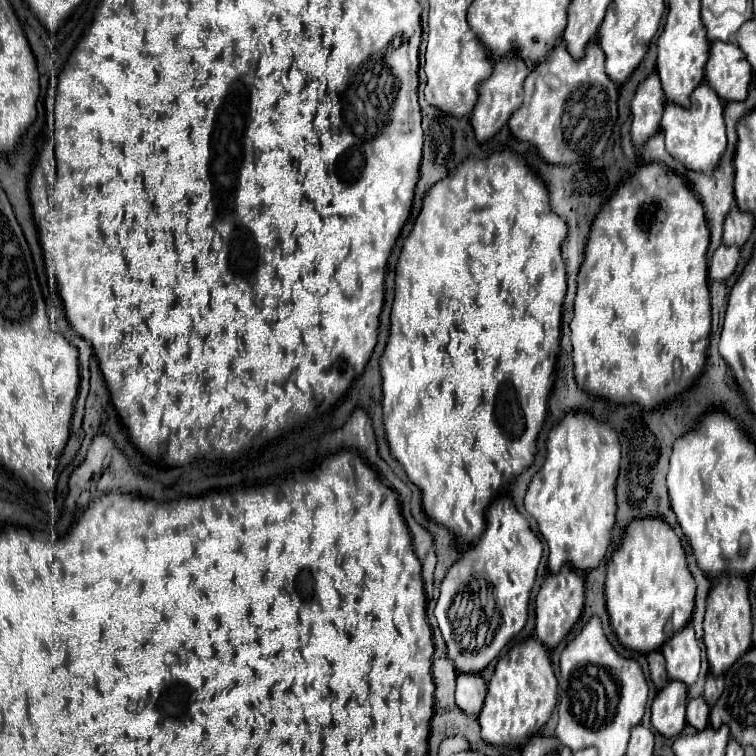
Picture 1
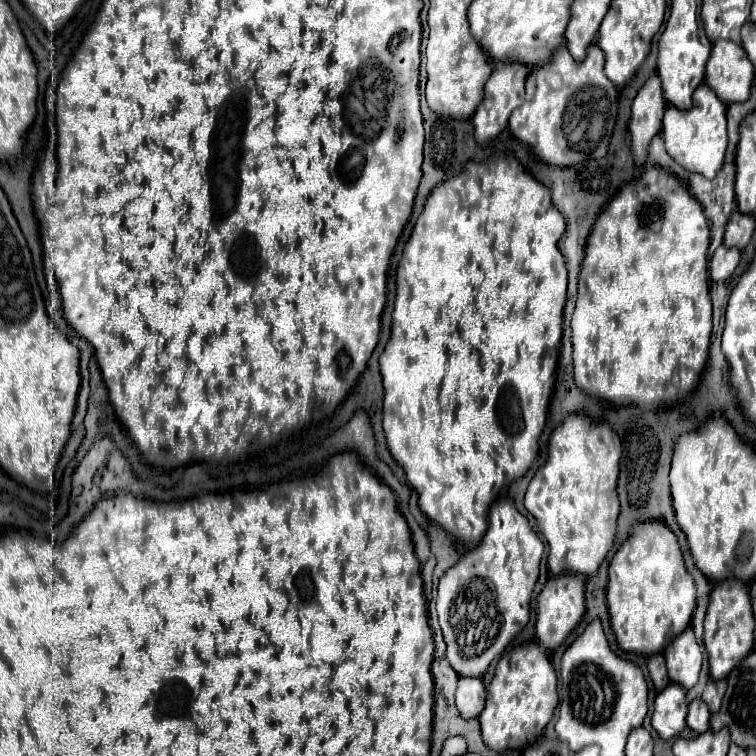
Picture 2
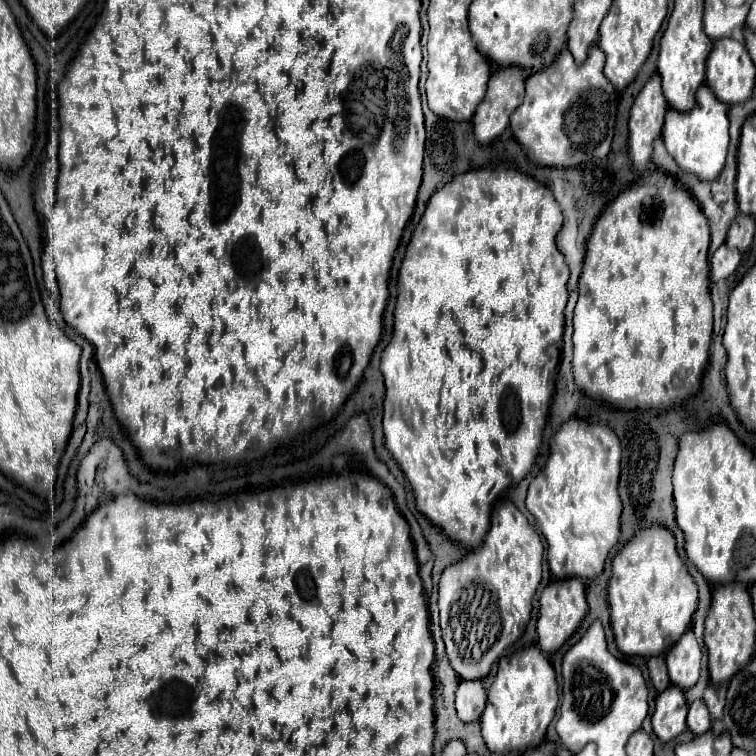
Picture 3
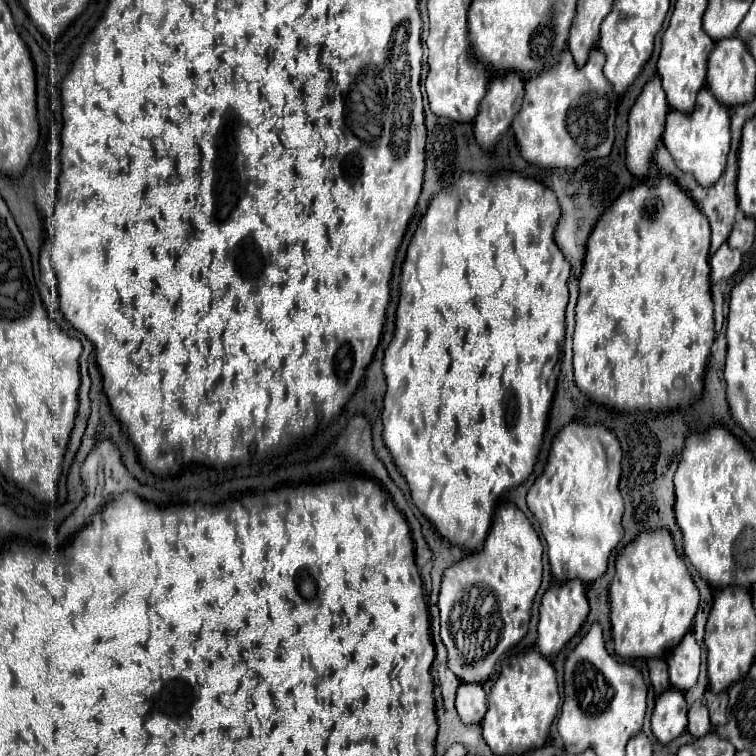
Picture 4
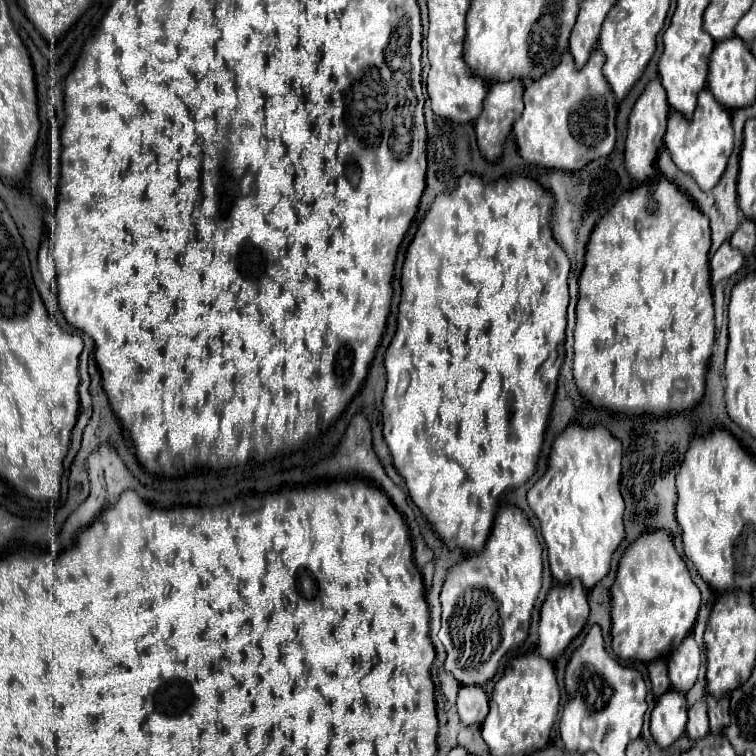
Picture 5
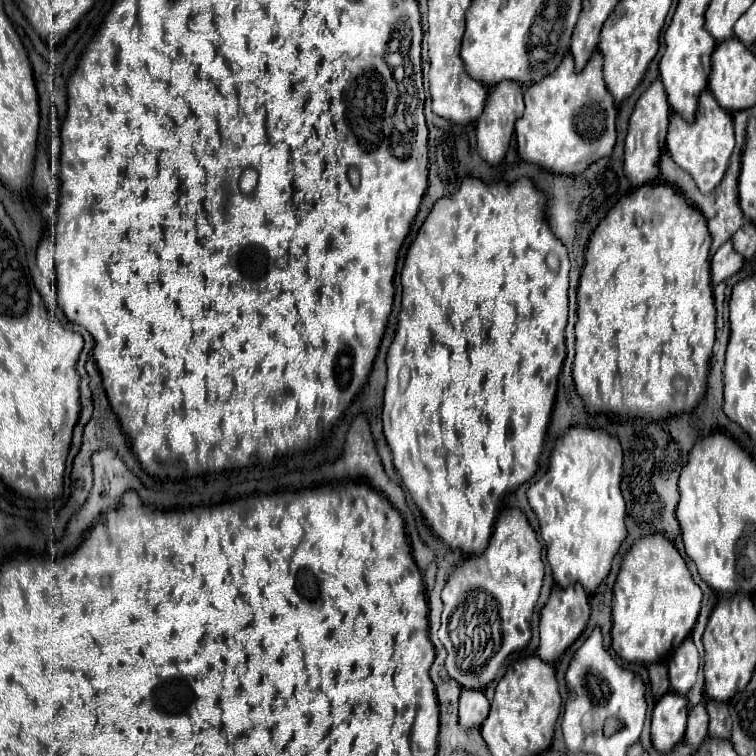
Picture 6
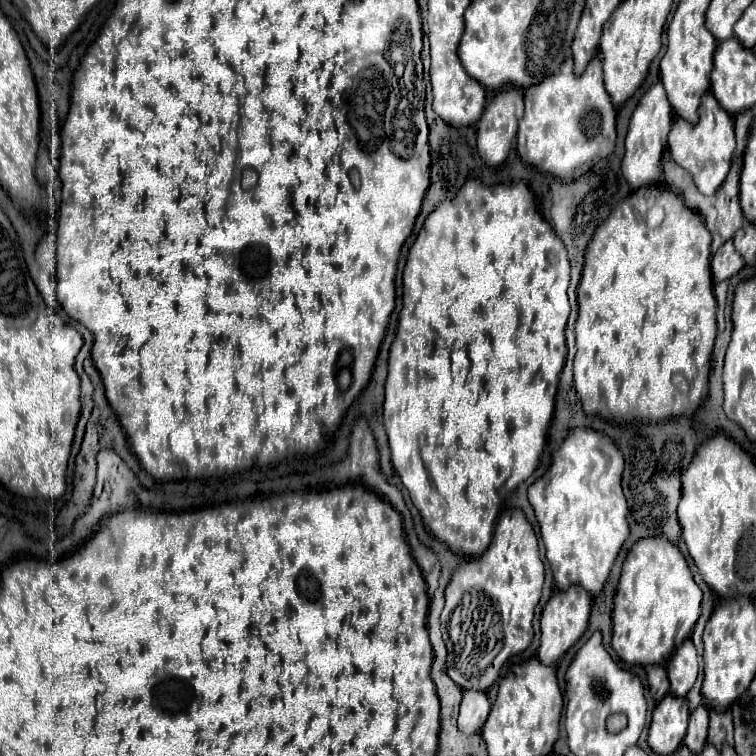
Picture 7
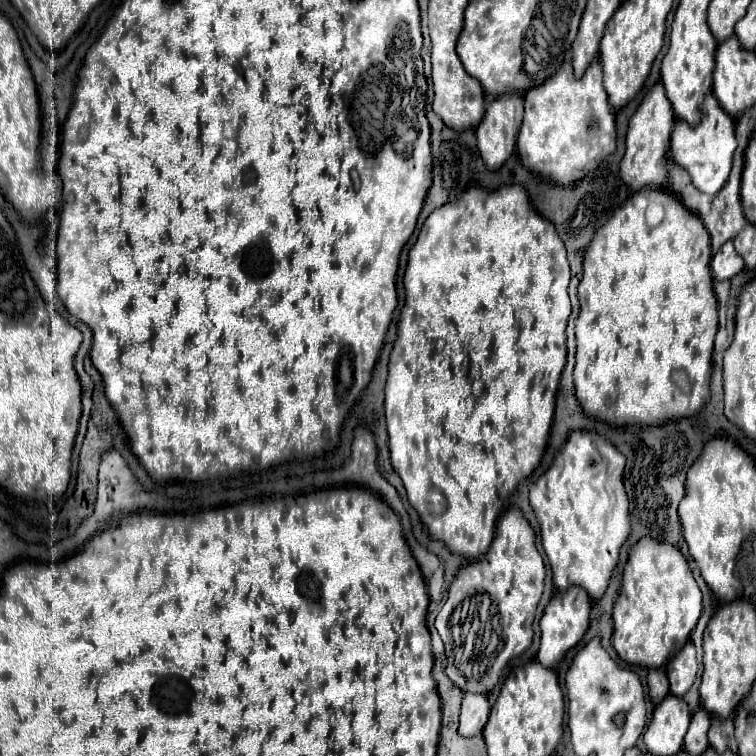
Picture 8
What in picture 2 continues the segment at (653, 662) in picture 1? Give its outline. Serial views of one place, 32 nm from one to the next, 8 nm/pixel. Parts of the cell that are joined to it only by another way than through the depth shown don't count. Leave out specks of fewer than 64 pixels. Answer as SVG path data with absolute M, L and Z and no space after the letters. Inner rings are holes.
M652 654L648 656L648 670L650 670L650 678L656 686L656 690L662 690L670 684L668 674L666 674L666 664L664 664L664 656L662 654Z

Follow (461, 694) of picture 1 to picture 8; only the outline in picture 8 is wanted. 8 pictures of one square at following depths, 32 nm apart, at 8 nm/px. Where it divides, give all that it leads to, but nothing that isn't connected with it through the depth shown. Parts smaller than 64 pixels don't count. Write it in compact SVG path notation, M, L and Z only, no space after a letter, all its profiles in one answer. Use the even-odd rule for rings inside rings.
M464 692L462 710L460 710L460 734L464 736L482 734L488 714L490 714L490 702L484 694Z

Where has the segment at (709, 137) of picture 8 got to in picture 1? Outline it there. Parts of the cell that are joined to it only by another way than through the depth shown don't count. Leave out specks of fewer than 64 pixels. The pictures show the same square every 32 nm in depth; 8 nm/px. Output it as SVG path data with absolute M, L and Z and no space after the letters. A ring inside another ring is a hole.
M702 82L690 96L690 106L684 108L676 102L666 102L664 116L662 116L662 130L666 136L666 148L668 152L678 158L686 168L690 170L702 170L712 172L726 150L726 128L722 118L722 100L708 88L706 82Z

